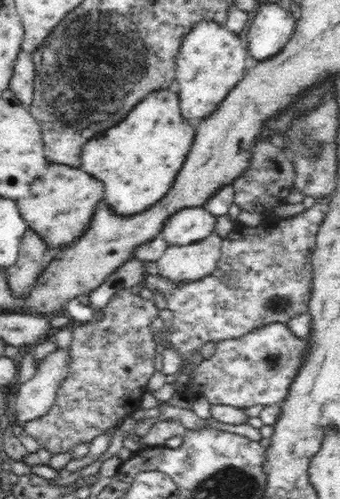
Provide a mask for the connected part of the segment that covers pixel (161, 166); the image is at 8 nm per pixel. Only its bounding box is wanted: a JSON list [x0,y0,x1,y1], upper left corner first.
[81,88,195,215]

